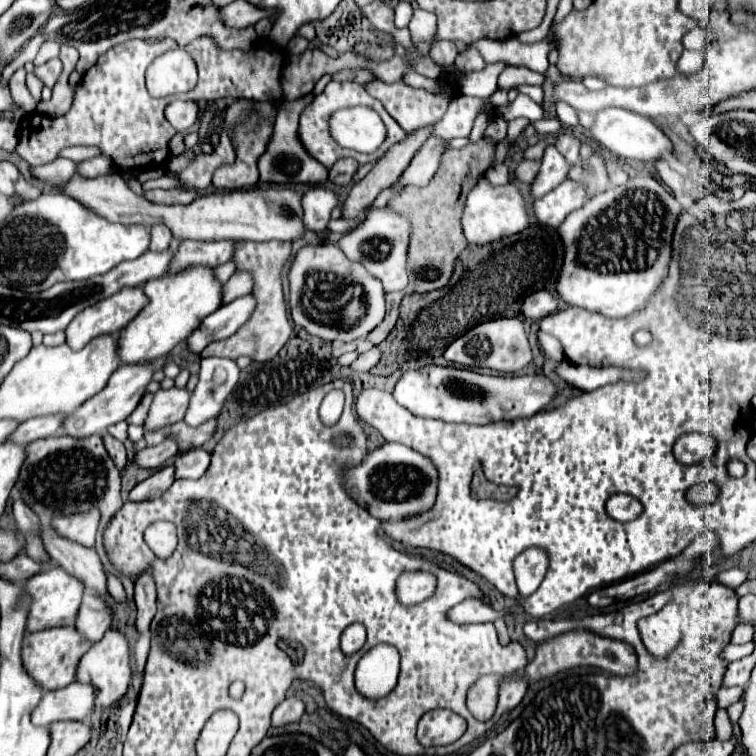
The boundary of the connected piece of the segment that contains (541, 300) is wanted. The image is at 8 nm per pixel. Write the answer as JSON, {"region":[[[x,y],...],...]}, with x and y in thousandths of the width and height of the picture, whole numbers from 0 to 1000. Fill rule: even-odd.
{"region":[[[709,385],[693,396],[690,414],[698,422],[720,422],[741,409],[741,396],[728,390],[728,385]]]}

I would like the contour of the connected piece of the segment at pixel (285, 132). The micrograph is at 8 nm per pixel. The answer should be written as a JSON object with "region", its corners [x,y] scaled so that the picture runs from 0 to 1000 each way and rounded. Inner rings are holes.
{"region":[[[413,126],[397,128],[392,134],[376,134],[368,144],[368,155],[362,163],[360,181],[352,192],[352,200],[341,210],[341,226],[344,226],[344,239],[347,242],[426,242],[434,234],[434,224],[423,218],[410,202],[402,197],[397,181],[394,181],[394,155],[399,144],[413,134]]]}

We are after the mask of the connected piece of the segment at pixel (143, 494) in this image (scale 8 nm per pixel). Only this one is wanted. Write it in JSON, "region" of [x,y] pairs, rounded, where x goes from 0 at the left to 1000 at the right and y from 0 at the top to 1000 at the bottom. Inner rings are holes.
{"region":[[[220,615],[209,620],[204,628],[183,639],[172,649],[172,663],[190,663],[190,660],[206,660],[212,652],[217,652],[230,639],[230,615]]]}

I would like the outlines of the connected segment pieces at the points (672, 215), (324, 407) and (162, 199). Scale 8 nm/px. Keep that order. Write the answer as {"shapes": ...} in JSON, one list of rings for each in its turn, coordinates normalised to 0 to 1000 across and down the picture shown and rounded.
{"shapes":[[[[860,231],[833,234],[828,245],[804,250],[757,279],[738,303],[749,327],[746,353],[735,374],[741,396],[757,406],[788,411],[802,419],[833,419],[839,411],[849,411],[862,398],[868,382],[873,382],[873,374],[878,374],[878,364],[884,364],[889,313],[902,279],[905,274]]],[[[437,517],[426,536],[423,536],[423,552],[431,562],[442,562],[444,560],[454,544],[456,524],[452,517]]],[[[225,250],[225,253],[190,253],[190,261],[201,269],[212,269],[212,271],[251,271],[262,255],[257,250]]]]}

